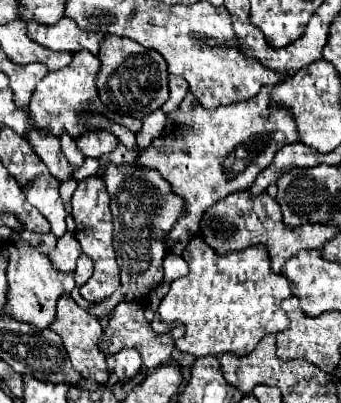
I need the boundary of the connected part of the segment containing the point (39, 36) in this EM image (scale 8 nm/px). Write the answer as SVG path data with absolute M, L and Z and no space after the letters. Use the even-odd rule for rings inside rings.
M67 17L55 25L35 25L35 21L31 21L31 25L27 25L27 35L31 41L53 51L75 53L85 49L93 55L97 55L99 41L103 39L99 33L83 33L83 29L79 29L73 21L67 21Z

